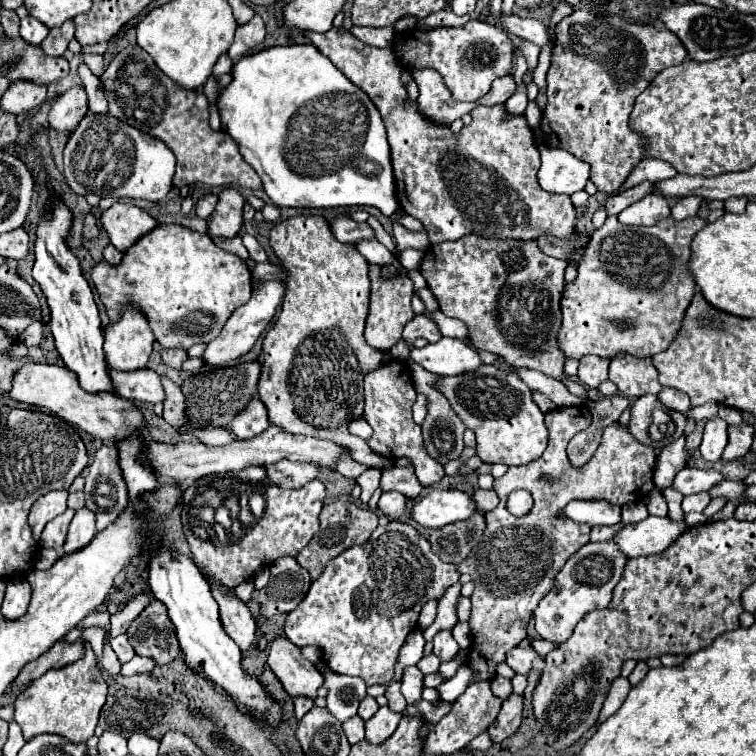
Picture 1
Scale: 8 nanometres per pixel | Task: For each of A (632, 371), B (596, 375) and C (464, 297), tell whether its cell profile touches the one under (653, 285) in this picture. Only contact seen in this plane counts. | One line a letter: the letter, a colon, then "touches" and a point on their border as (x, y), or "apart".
A: touches (630, 355)
B: touches (595, 355)
C: touches (561, 322)

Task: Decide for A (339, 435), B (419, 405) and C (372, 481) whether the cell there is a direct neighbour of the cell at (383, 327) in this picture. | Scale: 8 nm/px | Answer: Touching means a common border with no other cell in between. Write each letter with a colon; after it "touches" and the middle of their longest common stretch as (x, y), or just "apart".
A: touches (367, 315)
B: apart
C: apart

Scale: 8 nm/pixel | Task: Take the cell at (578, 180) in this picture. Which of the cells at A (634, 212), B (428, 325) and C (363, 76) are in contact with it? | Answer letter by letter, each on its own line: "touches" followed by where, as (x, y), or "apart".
A: apart
B: apart
C: touches (537, 178)

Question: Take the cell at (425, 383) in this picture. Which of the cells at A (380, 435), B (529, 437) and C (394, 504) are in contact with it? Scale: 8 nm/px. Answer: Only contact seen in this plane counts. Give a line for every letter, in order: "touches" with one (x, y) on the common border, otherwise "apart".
A: touches (426, 449)
B: touches (449, 403)
C: apart

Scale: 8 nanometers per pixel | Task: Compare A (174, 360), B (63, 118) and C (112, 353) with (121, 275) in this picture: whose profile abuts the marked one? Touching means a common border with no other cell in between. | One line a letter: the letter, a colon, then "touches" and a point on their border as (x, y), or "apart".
A: touches (175, 347)
B: apart
C: touches (142, 314)

